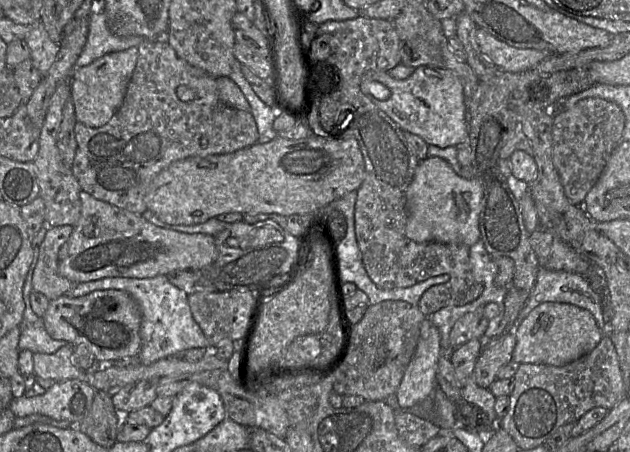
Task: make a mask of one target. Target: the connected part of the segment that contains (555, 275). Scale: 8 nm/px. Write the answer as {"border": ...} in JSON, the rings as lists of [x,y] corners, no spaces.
{"border":[[[541,267],[535,290],[527,305],[518,314],[517,325],[533,309],[545,302],[568,303],[589,311],[603,334],[608,335],[602,297],[591,287],[585,276]]]}

